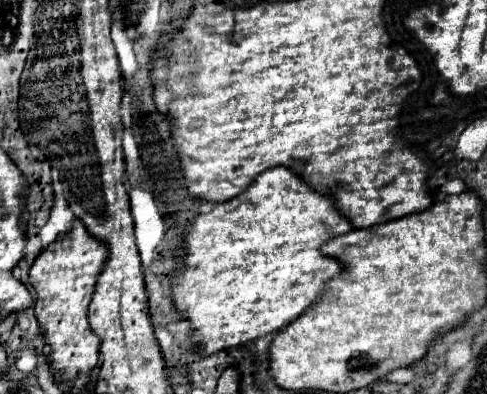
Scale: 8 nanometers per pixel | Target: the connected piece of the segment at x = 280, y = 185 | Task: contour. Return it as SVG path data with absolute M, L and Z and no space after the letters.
M285 167L267 169L231 201L197 215L185 235L183 271L175 275L171 283L175 311L189 321L195 347L201 349L203 355L213 355L275 333L297 319L323 295L323 285L341 275L341 263L323 257L321 247L347 231L351 231L351 225L347 225L347 219L343 221L343 217L339 217L331 197L311 191L301 177Z

